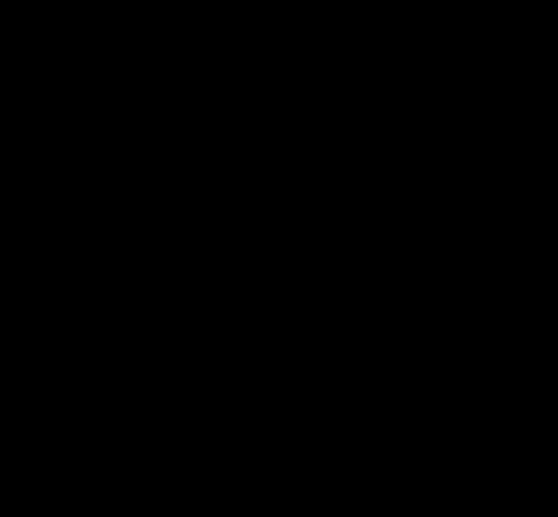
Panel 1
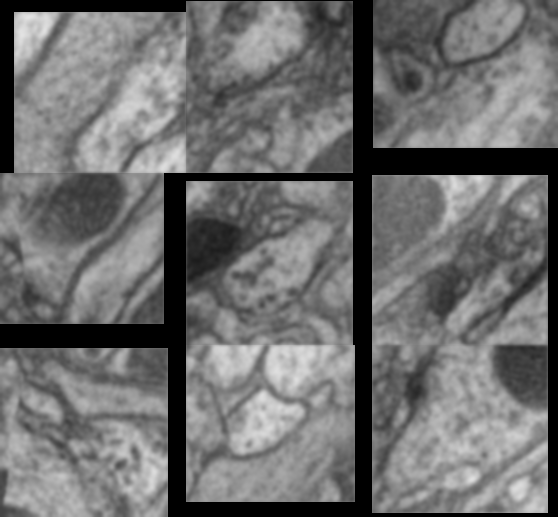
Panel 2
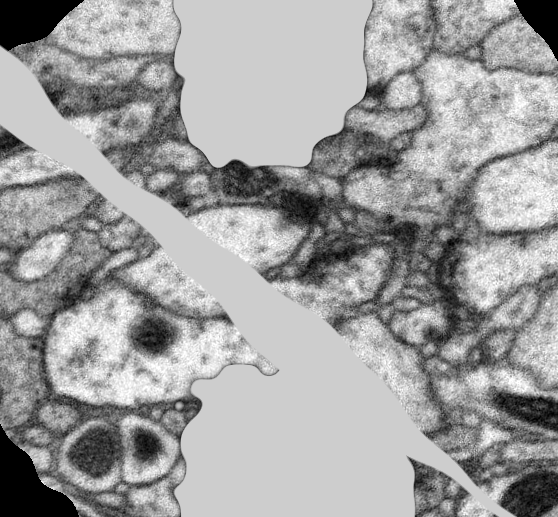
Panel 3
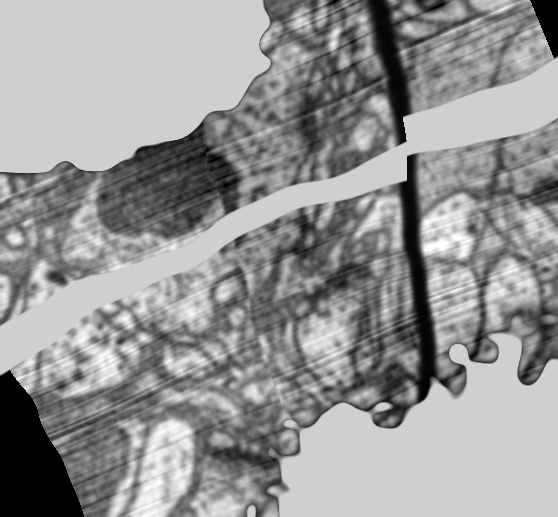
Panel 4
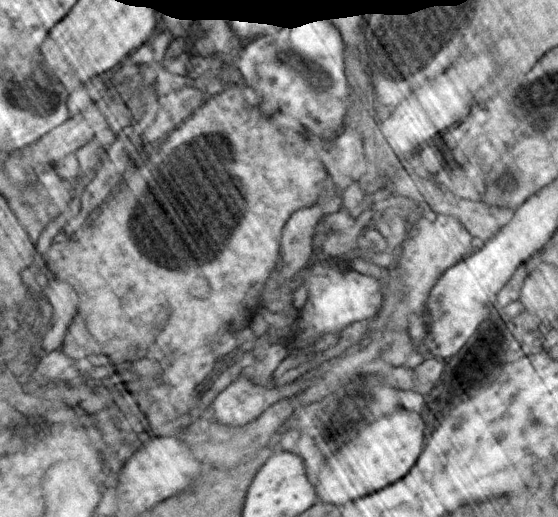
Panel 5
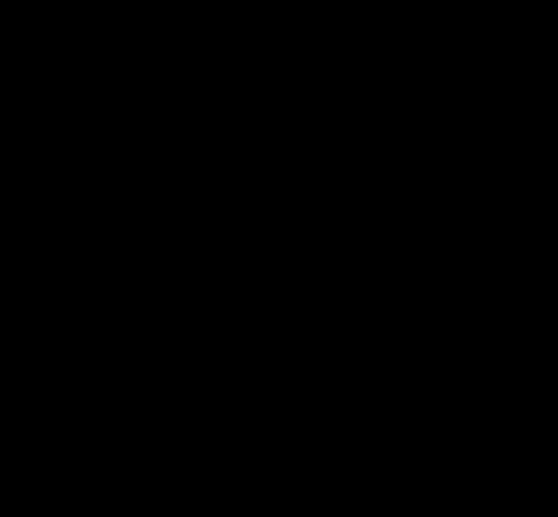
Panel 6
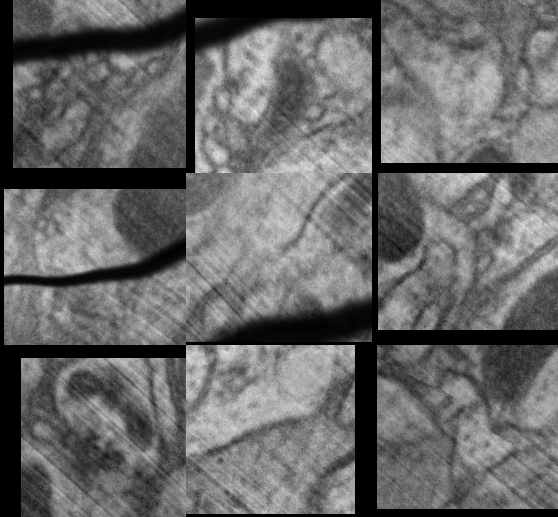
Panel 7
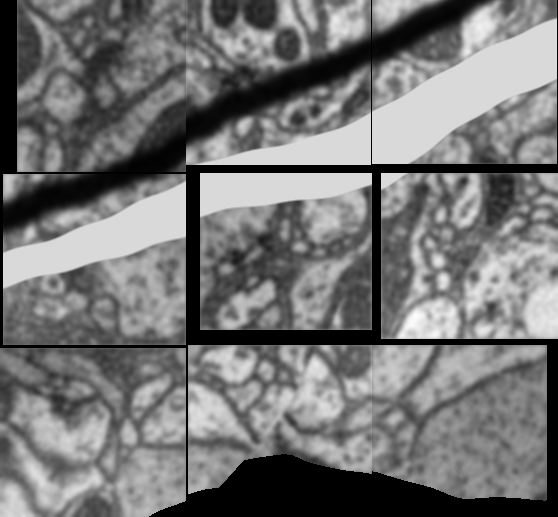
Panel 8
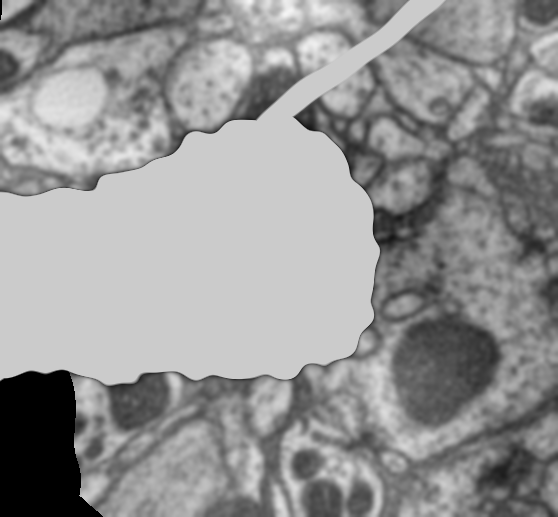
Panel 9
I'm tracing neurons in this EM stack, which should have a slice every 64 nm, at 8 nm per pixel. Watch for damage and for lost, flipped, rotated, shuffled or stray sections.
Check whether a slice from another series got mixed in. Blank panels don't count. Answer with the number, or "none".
3

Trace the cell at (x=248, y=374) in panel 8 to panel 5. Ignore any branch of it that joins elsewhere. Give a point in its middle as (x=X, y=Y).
(x=239, y=404)

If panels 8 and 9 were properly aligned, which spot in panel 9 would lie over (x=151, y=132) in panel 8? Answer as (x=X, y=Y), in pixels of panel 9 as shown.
(x=466, y=404)

